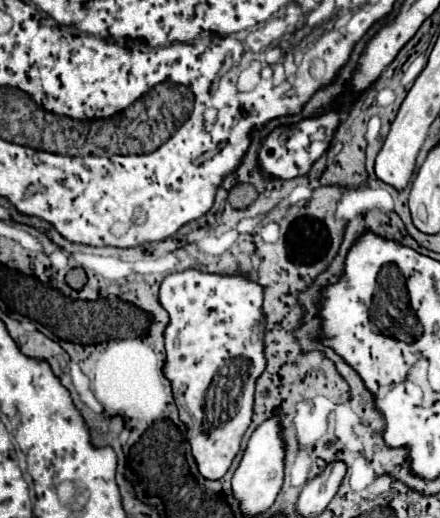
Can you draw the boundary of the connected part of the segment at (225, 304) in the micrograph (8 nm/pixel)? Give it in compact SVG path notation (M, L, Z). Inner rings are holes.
M184 270L164 278L158 302L170 316L164 328L166 362L162 374L172 384L172 396L180 422L186 426L186 440L200 476L220 480L250 426L254 382L266 368L262 352L262 286L244 276Z

